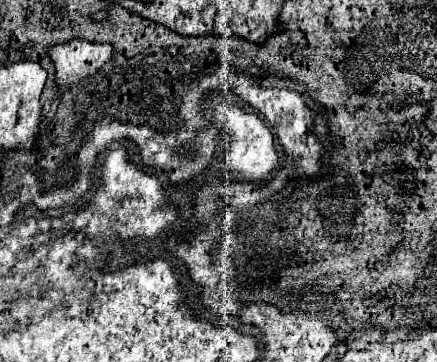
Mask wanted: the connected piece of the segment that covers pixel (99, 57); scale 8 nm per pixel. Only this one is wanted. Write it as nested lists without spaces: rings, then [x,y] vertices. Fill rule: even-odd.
[[[73,38],[63,44],[47,46],[47,54],[55,64],[57,86],[73,88],[79,80],[95,76],[103,64],[113,58],[113,46]]]

